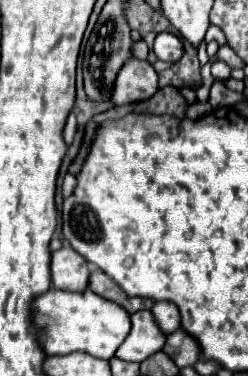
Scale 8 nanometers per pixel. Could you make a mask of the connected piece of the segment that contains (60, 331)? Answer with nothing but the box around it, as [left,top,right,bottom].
[34,287,132,359]

